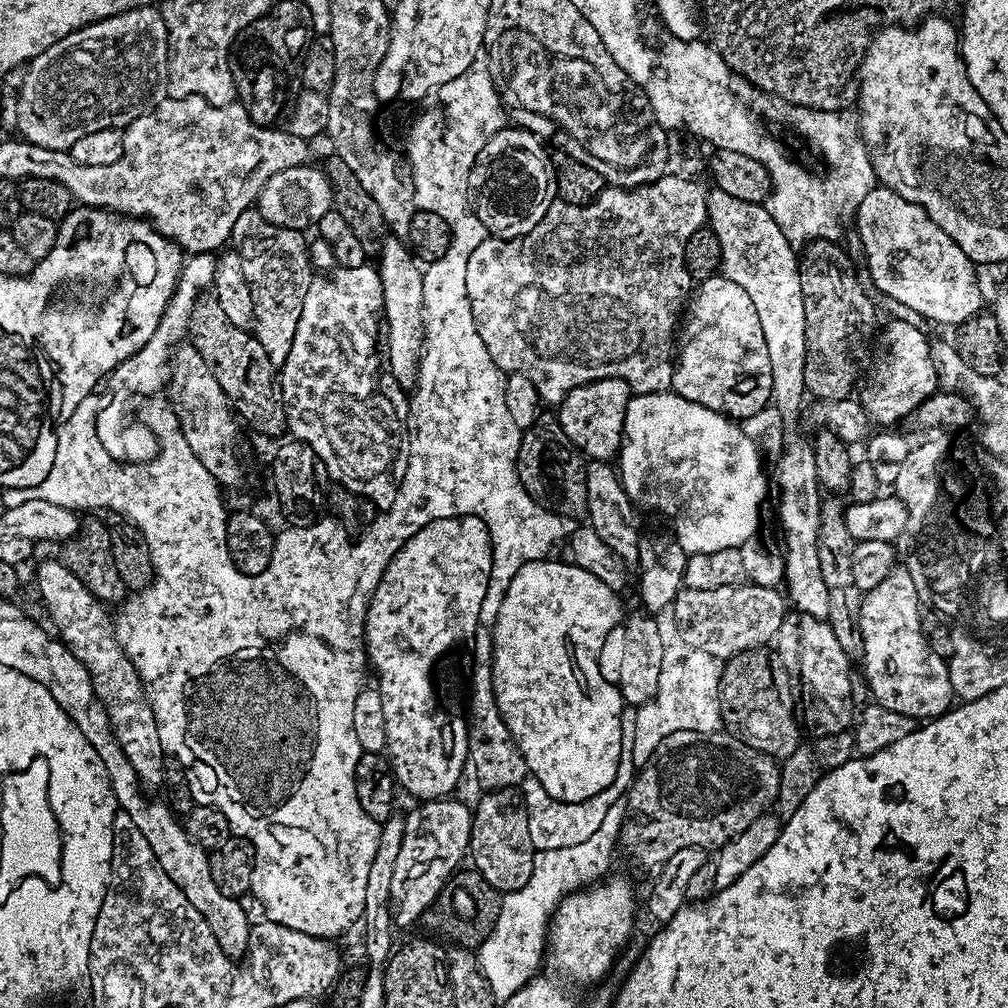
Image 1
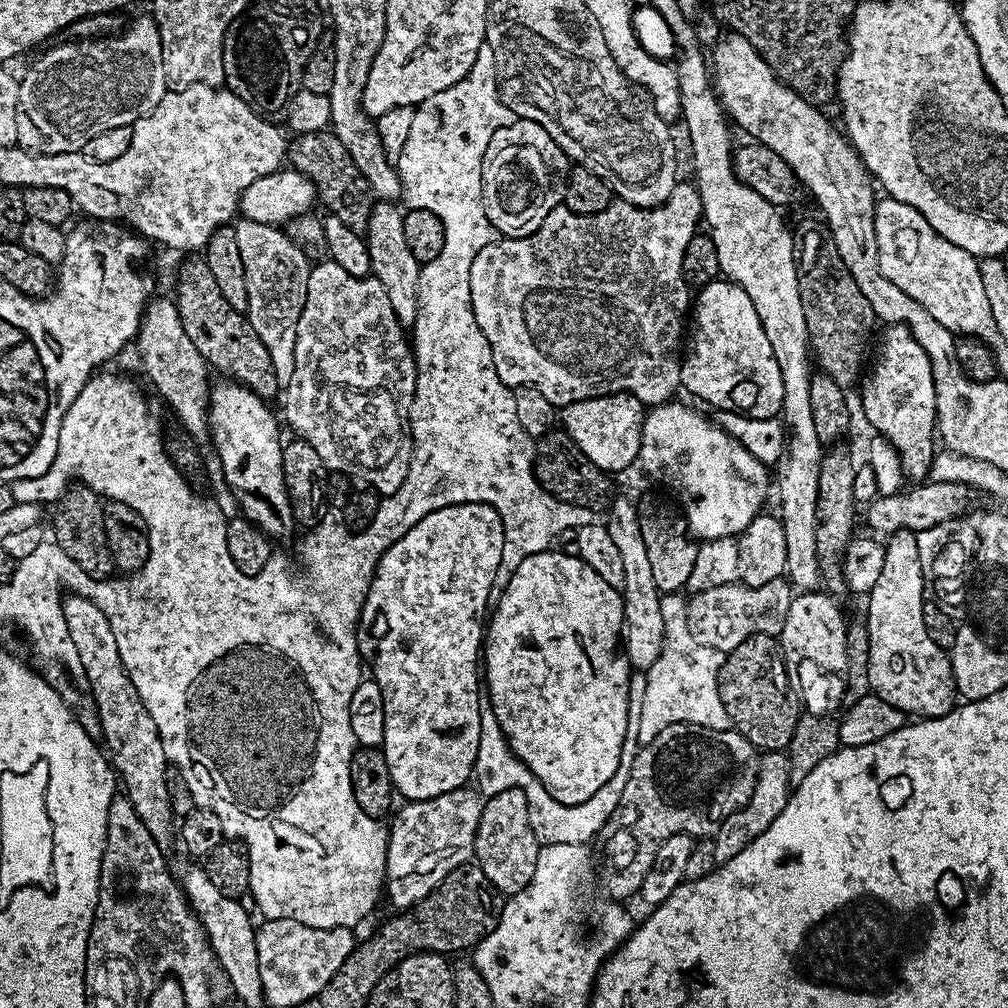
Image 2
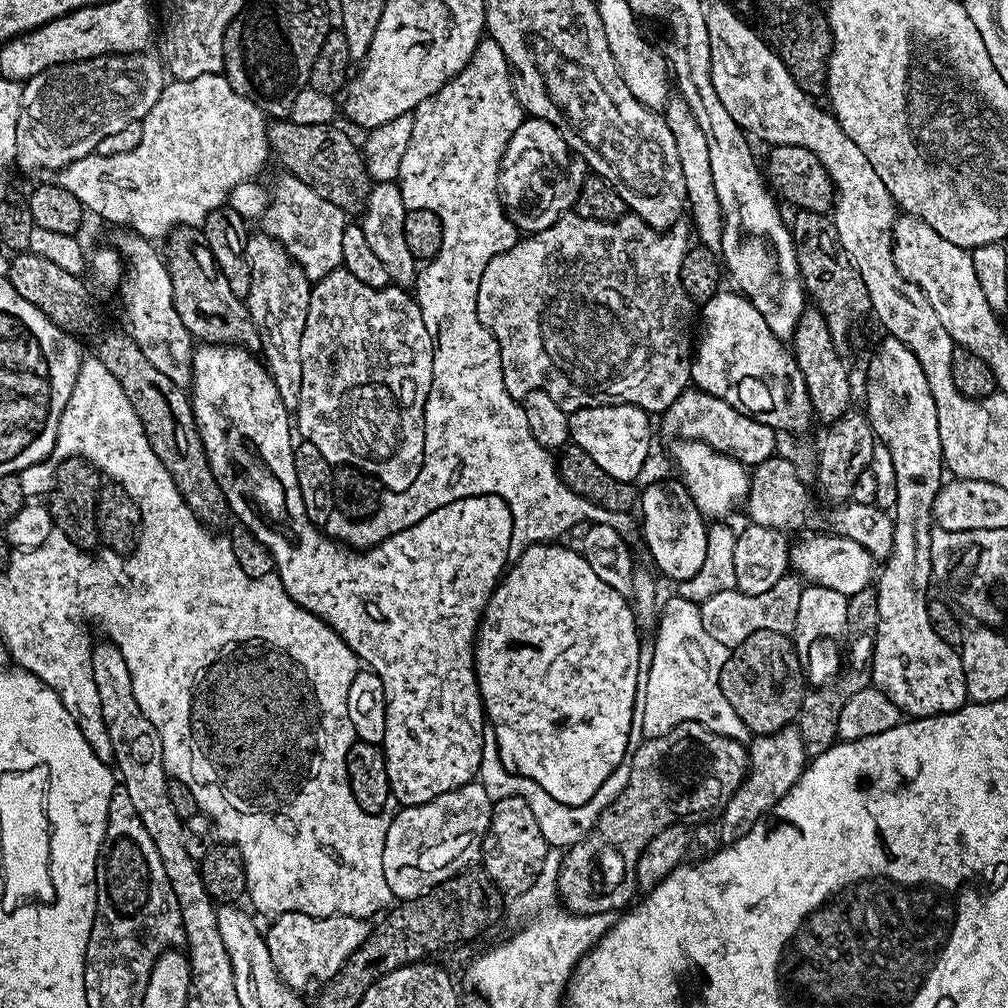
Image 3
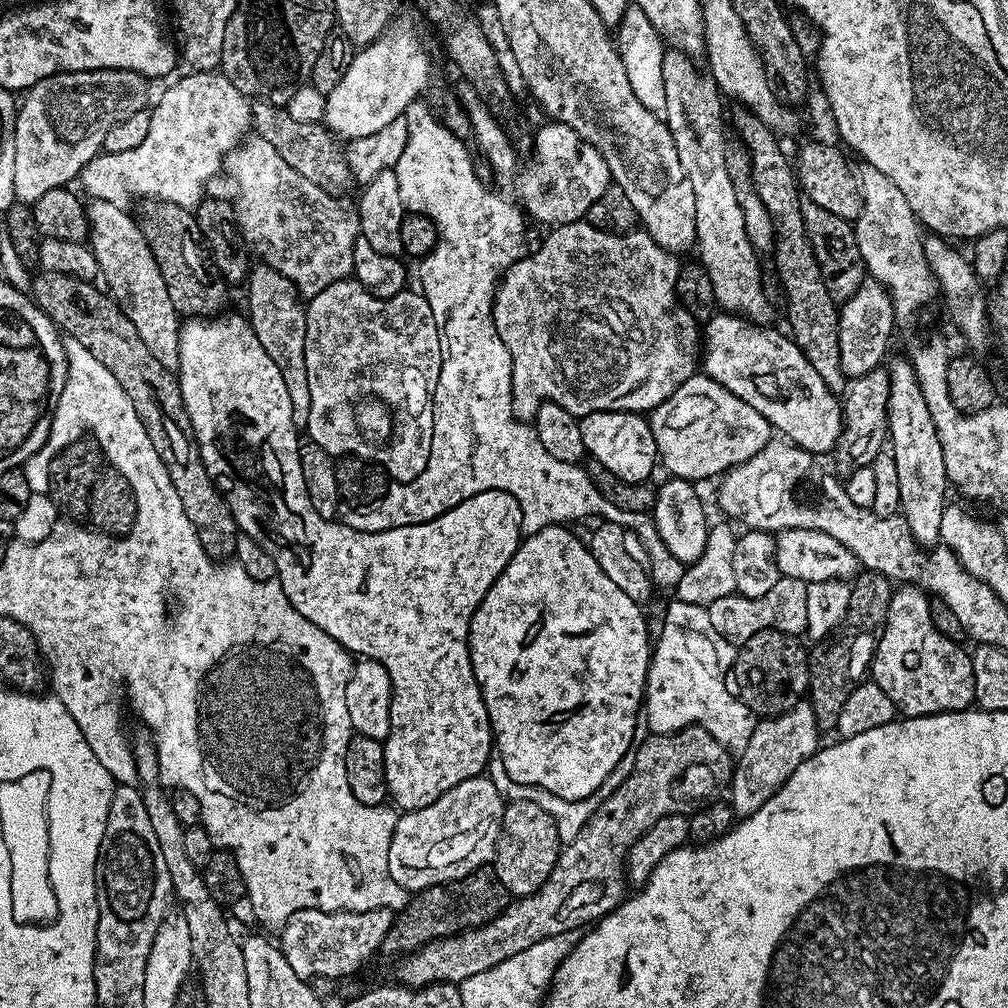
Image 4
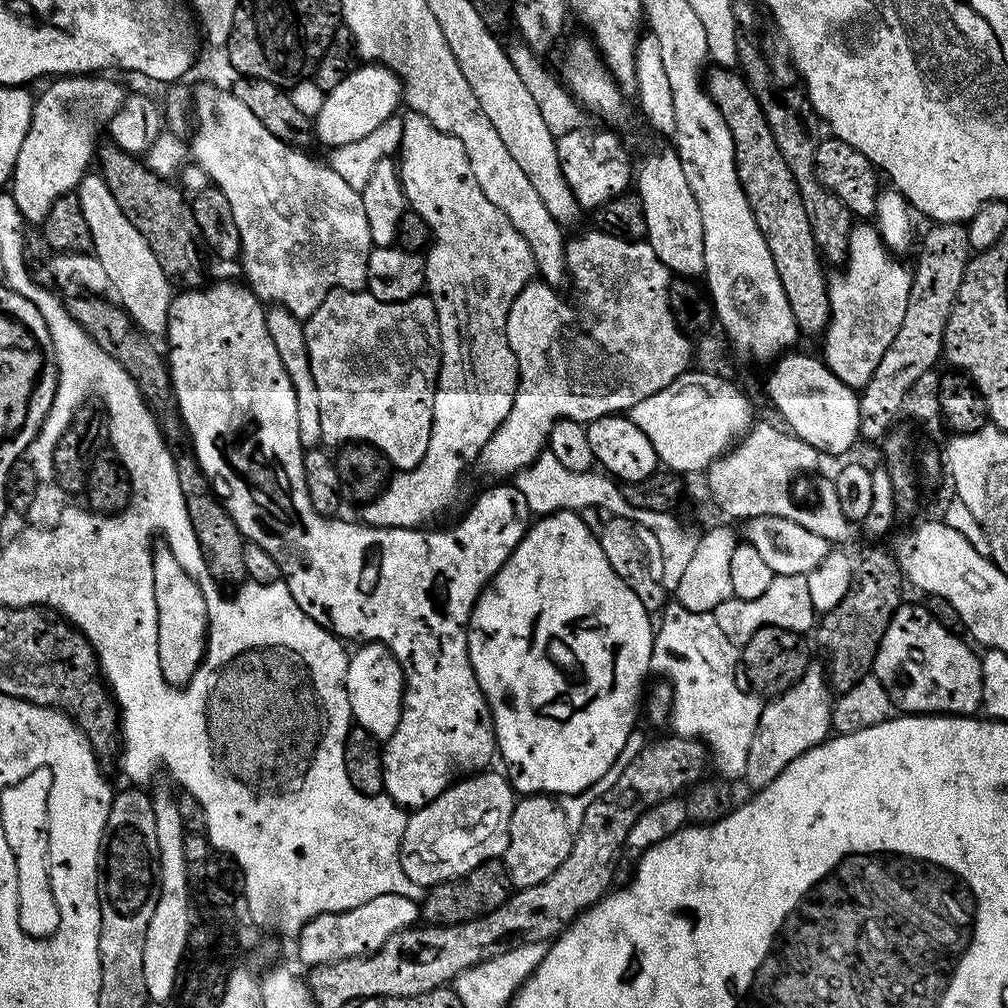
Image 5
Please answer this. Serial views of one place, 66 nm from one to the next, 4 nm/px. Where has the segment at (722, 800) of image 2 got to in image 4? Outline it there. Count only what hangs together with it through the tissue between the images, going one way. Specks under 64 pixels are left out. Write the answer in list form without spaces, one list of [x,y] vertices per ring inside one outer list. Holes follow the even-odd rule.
[[[695,726],[682,728],[679,732],[649,735],[644,745],[635,749],[635,754],[634,770],[630,770],[626,782],[622,782],[622,786],[618,786],[618,790],[614,790],[614,794],[610,794],[610,798],[606,798],[606,802],[602,802],[602,806],[598,806],[598,810],[590,814],[586,826],[578,830],[578,838],[567,841],[561,847],[554,870],[550,870],[540,891],[513,899],[499,916],[482,926],[467,928],[464,932],[455,932],[453,936],[431,940],[421,948],[415,948],[399,961],[401,964],[396,968],[400,975],[399,983],[410,988],[425,988],[428,984],[438,983],[459,986],[474,974],[481,974],[482,971],[498,966],[506,958],[526,950],[541,939],[595,925],[597,920],[609,916],[626,898],[626,857],[630,846],[648,829],[653,828],[663,816],[672,816],[677,814],[676,812],[688,814],[711,801],[715,797],[712,795],[723,784],[725,787],[731,781],[734,771],[734,756],[729,748],[718,742],[718,738],[714,738],[714,734],[710,734],[705,728]]]

